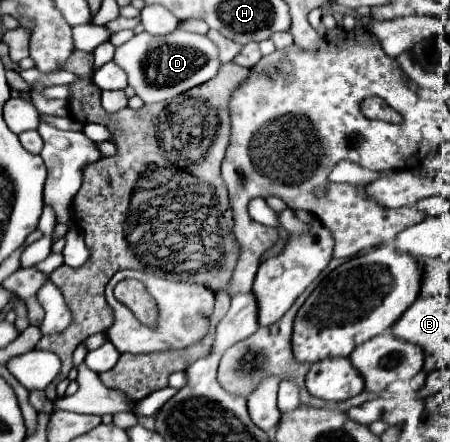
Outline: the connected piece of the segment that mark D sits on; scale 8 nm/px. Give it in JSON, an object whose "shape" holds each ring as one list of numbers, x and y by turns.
{"shape":[[182,29,162,37,154,37,146,31,134,35,116,49,114,61,128,73,128,83,134,87,136,95,144,99,144,103,158,103,176,97,186,89,216,77,222,65,218,57,218,45,208,35,188,33]]}

